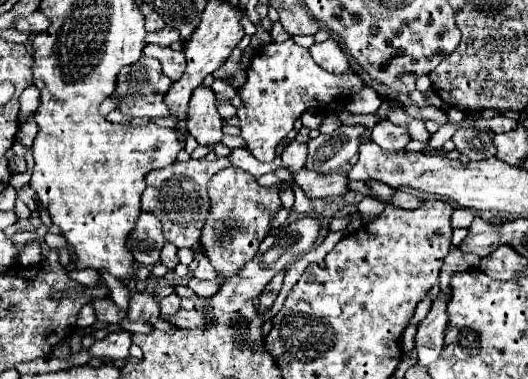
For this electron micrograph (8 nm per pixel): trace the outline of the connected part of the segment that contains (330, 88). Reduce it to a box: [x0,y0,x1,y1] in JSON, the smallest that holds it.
[238,40,364,162]

